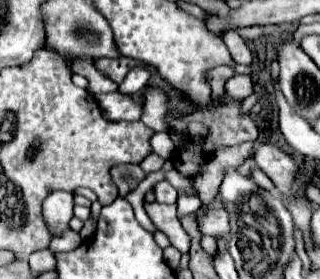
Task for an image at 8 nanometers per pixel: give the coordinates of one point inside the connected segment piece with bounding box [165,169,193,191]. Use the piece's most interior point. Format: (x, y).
(178, 181)

